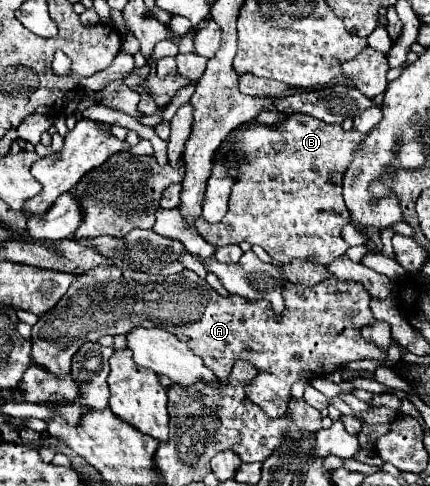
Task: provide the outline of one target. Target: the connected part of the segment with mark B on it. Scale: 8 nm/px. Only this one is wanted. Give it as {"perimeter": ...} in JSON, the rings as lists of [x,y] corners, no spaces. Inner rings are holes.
{"perimeter":[[[293,113],[281,119],[277,125],[245,123],[225,137],[217,147],[215,155],[227,159],[227,171],[235,177],[233,191],[229,197],[229,211],[219,223],[207,223],[197,219],[195,227],[199,235],[213,247],[223,247],[229,243],[251,243],[263,247],[273,263],[285,265],[291,259],[313,259],[323,265],[333,263],[341,257],[351,245],[341,237],[341,227],[349,221],[349,211],[343,201],[343,175],[347,171],[347,161],[353,157],[365,135],[359,131],[345,131],[341,125],[325,125],[315,117],[305,113]],[[237,157],[245,157],[247,163],[237,163]]]}

